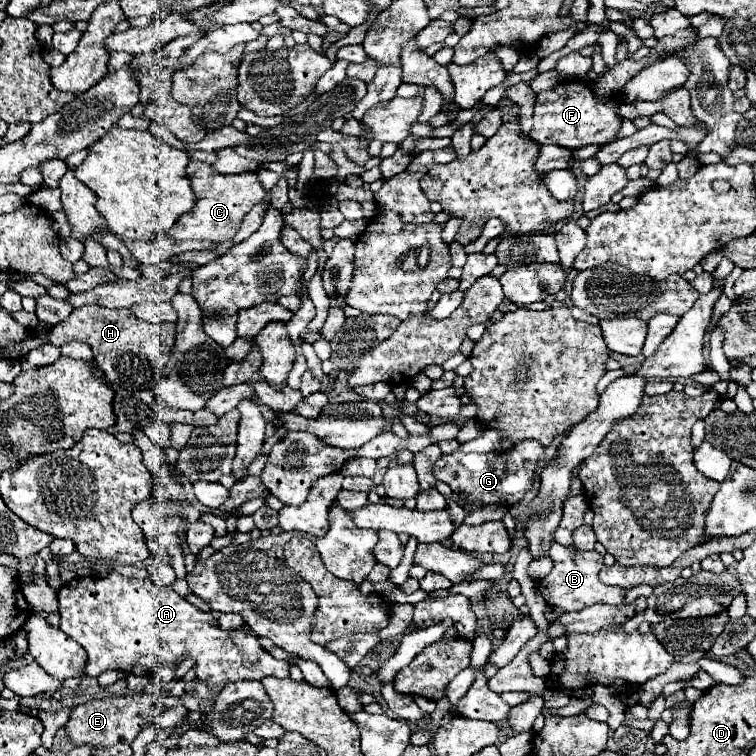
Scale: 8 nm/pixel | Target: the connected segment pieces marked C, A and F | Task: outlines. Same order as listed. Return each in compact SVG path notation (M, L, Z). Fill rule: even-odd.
M190 161L190 165L186 167L186 177L190 179L192 191L196 195L196 203L190 213L184 213L182 219L174 223L174 227L164 231L166 235L178 241L186 241L186 239L210 239L216 243L232 241L246 213L266 197L256 173L222 175L202 161Z
M110 573L108 577L76 577L58 589L58 611L60 629L74 641L78 641L88 651L86 675L98 677L106 669L118 669L132 675L152 675L160 669L164 661L172 661L186 653L196 659L198 679L210 685L220 685L224 681L262 681L264 677L288 677L290 665L266 655L258 647L256 635L246 635L246 631L222 631L210 613L198 611L186 599L182 599L174 589L158 589L150 579L130 579L120 573Z
M564 81L554 89L540 91L534 105L534 125L530 129L532 141L540 145L562 145L570 149L580 149L586 145L606 145L618 135L622 119L618 117L618 97L598 101L594 91L582 81Z

